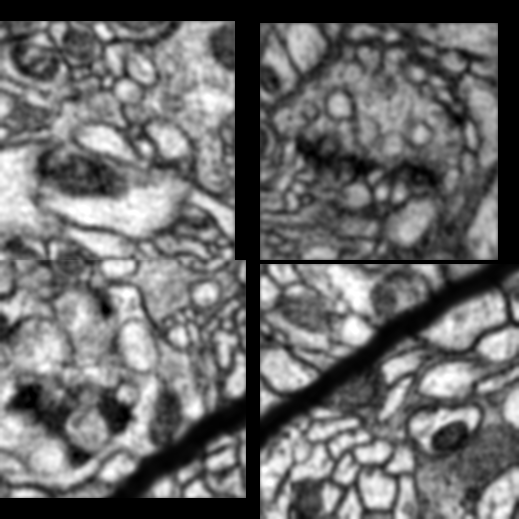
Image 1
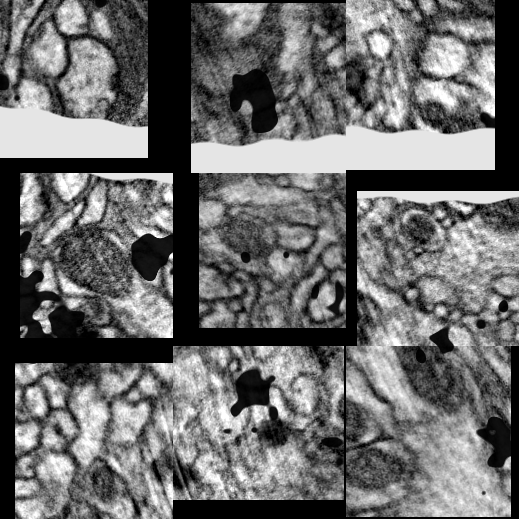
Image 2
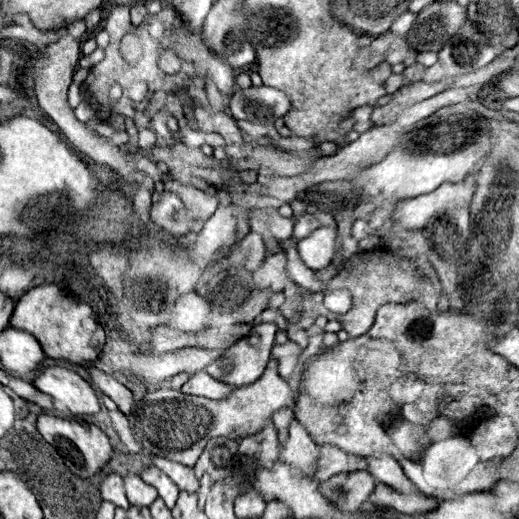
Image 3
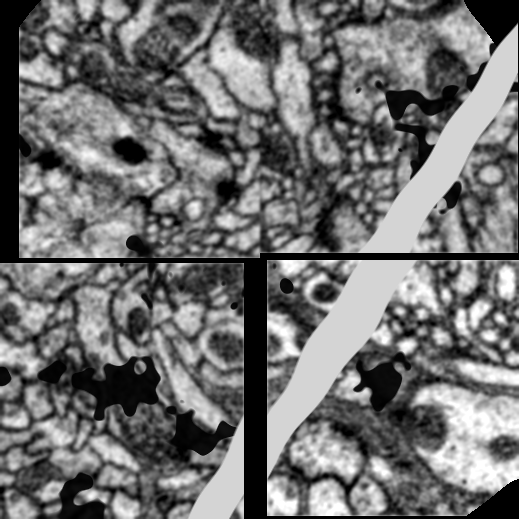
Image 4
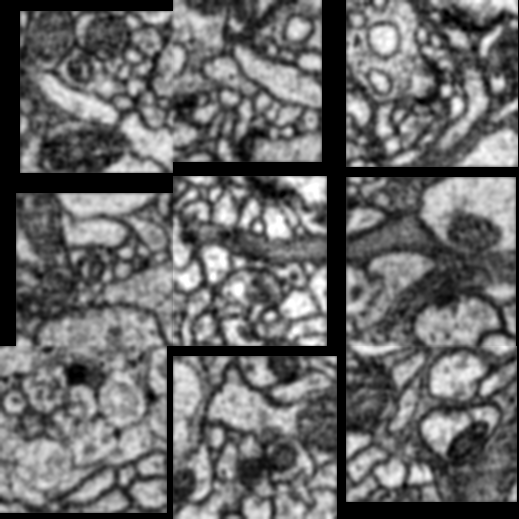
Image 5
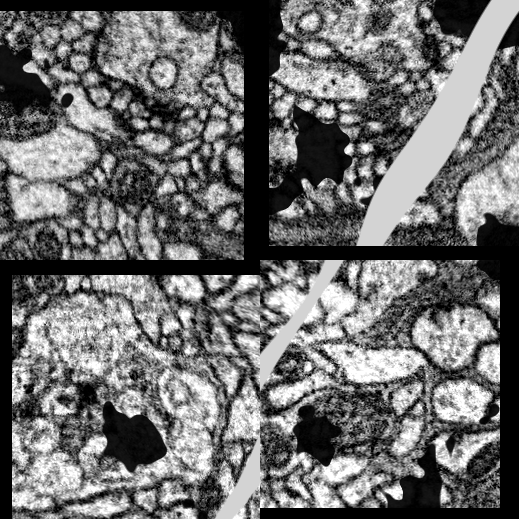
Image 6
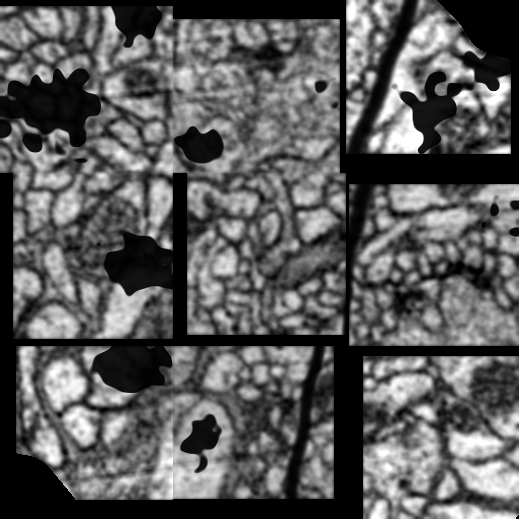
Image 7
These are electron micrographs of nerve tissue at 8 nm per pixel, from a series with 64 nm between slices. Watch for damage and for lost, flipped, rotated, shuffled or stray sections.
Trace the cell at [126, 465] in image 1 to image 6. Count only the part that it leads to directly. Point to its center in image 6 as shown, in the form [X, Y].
[105, 508]

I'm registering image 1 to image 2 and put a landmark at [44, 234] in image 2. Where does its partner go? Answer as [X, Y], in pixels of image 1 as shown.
[389, 416]

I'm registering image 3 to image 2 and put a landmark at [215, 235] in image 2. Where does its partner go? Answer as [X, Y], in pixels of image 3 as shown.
[213, 320]

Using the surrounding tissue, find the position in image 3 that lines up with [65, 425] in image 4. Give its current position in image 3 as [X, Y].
[219, 499]

